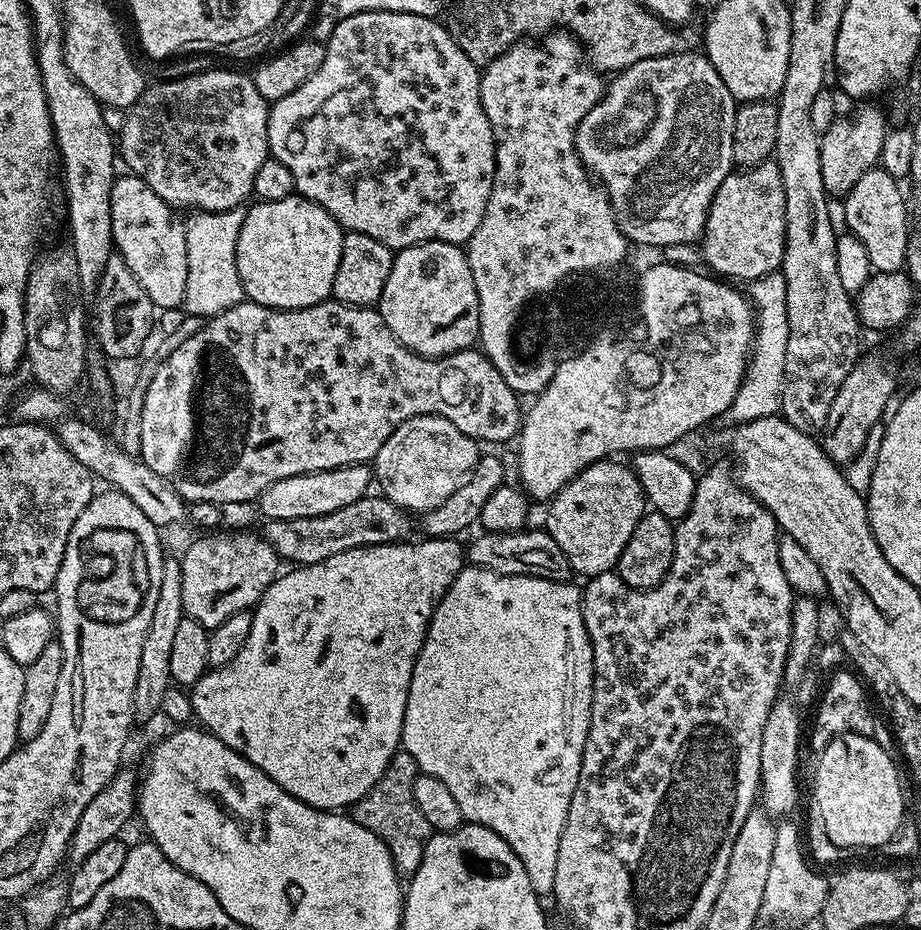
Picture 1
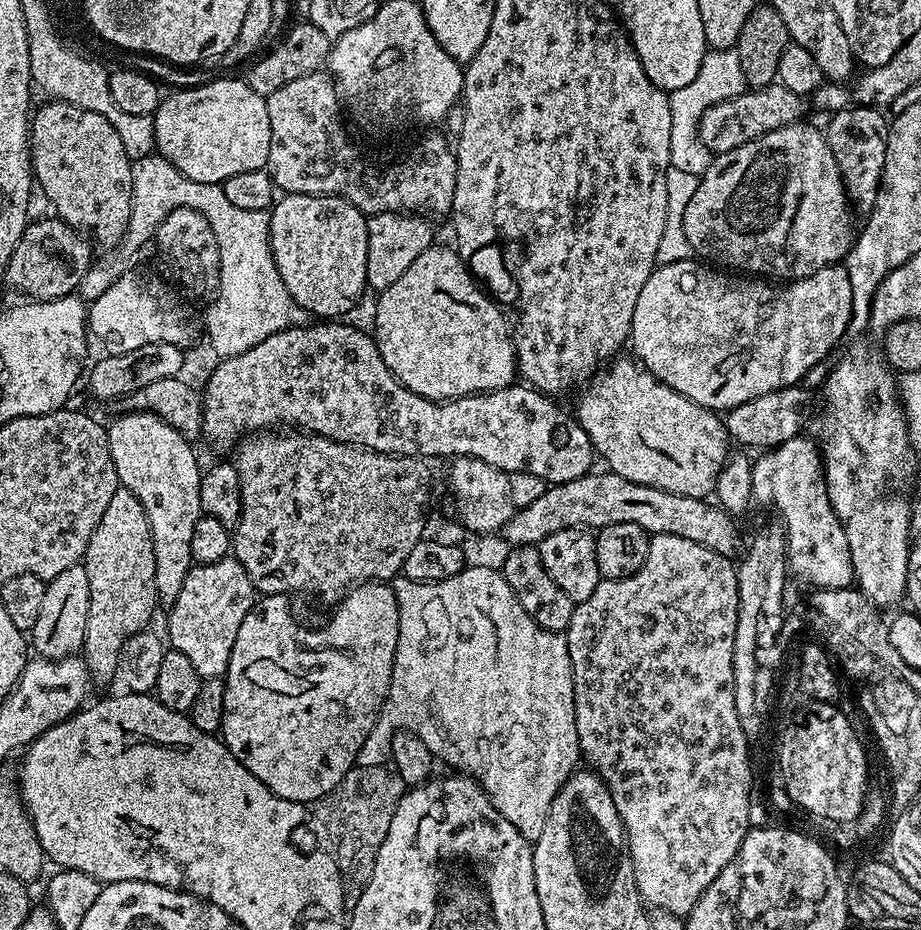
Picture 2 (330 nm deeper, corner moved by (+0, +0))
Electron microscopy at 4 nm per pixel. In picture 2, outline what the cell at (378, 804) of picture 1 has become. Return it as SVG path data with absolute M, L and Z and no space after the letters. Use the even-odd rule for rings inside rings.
M353 766L333 792L315 805L328 836L332 839L336 864L344 880L344 894L355 902L374 874L374 862L386 834L390 818L404 796L406 786L396 771L388 766ZM336 847L336 848L335 848Z

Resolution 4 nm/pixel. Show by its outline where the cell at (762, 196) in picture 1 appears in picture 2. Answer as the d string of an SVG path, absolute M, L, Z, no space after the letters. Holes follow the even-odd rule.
M797 122L790 126L782 126L762 138L746 142L734 150L721 152L713 159L706 174L700 177L700 185L698 190L694 190L694 198L690 198L690 206L686 206L686 218L684 219L686 238L690 238L690 246L697 257L708 262L715 262L725 269L735 270L740 274L755 274L760 278L775 278L780 282L800 280L803 276L814 274L826 266L839 264L847 257L854 239L854 231L852 232L854 212L848 203L848 195L844 192L838 162L834 162L834 154L828 145L827 135L821 129L819 132L814 125L804 123Z

